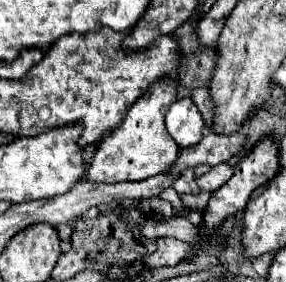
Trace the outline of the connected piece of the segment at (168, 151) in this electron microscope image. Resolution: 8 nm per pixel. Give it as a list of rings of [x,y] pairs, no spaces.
[[[163,78],[155,84],[151,84],[147,94],[143,94],[143,98],[139,98],[139,102],[135,102],[135,106],[131,106],[123,124],[119,128],[111,130],[101,140],[101,144],[97,146],[95,156],[89,164],[87,178],[93,182],[115,184],[115,182],[145,180],[149,176],[165,172],[179,154],[179,146],[175,146],[175,140],[169,138],[167,128],[165,128],[165,114],[175,100],[177,100],[175,82]]]

